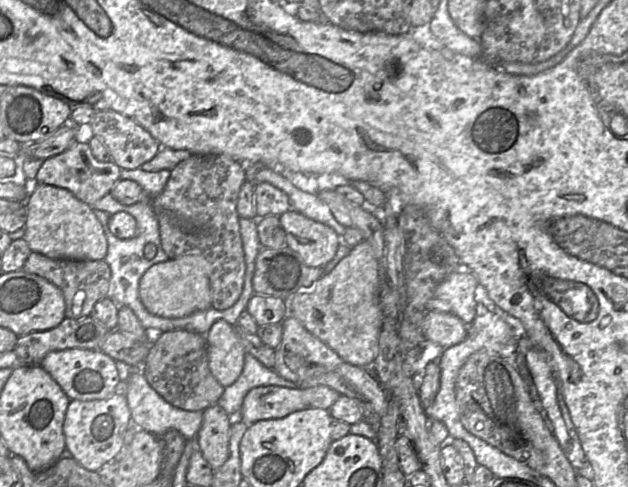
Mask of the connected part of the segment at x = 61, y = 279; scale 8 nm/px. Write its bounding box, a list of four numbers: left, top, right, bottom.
[22,252,111,319]

